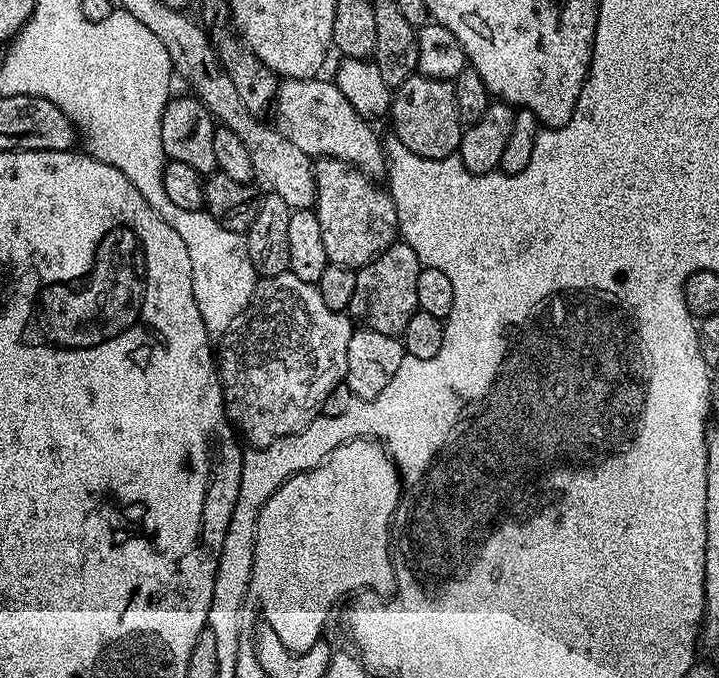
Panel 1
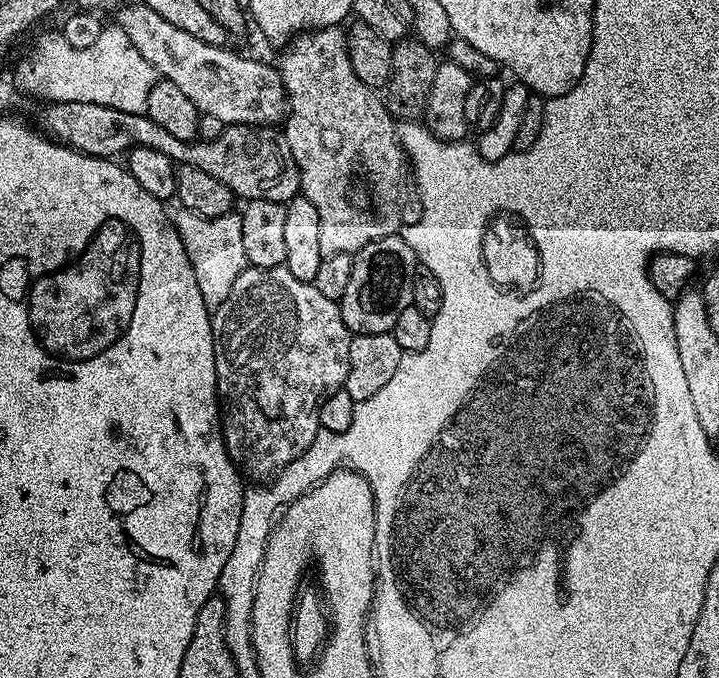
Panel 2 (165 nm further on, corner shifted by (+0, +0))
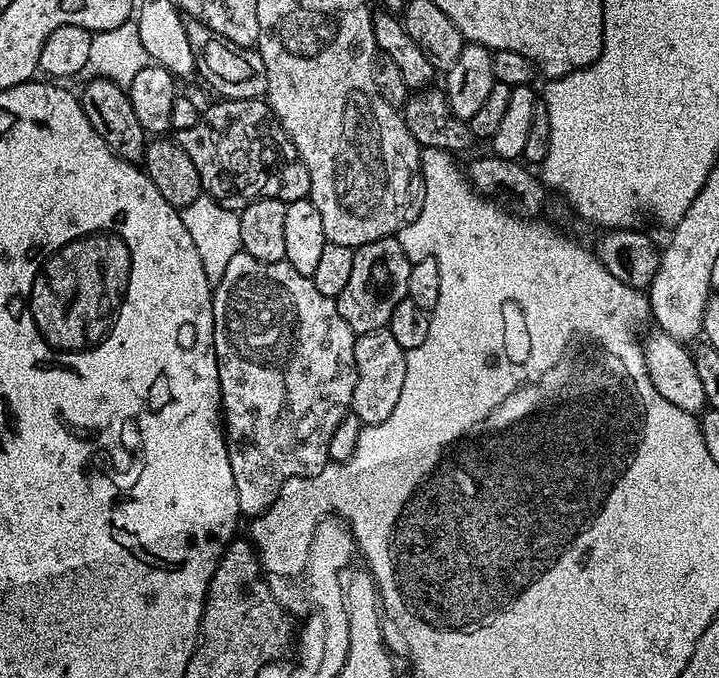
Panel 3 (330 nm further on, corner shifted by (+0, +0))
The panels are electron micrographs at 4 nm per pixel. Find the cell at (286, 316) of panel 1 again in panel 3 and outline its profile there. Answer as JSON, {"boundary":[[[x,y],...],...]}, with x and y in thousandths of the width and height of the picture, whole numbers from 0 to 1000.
{"boundary":[[[338,369],[320,381],[318,391],[305,416],[296,423],[295,462],[298,463],[298,510],[303,534],[306,569],[306,594],[309,597],[309,624],[317,652],[320,693],[325,693],[325,717],[331,723],[331,743],[335,760],[349,764],[362,761],[384,737],[392,717],[410,702],[435,702],[442,693],[452,690],[459,677],[459,646],[465,634],[487,608],[492,587],[492,563],[495,562],[495,535],[492,534],[492,510],[495,491],[487,487],[481,472],[470,462],[466,441],[444,432],[431,407],[414,404],[403,389],[394,383],[387,388],[360,386]]]}

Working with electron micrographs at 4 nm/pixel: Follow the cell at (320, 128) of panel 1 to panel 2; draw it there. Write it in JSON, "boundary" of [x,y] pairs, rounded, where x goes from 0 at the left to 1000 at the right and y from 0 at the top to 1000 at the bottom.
{"boundary":[[[204,3],[195,6],[174,4],[171,10],[160,19],[160,40],[170,44],[170,50],[175,50],[175,56],[181,56],[181,62],[186,62],[186,74],[192,74],[192,80],[197,80],[197,86],[203,86],[203,91],[209,91],[209,97],[214,97],[214,103],[227,117],[242,121],[242,127],[249,127],[259,137],[259,145],[264,145],[264,150],[270,150],[270,156],[280,168],[298,168],[298,174],[309,174],[309,180],[316,186],[318,183],[370,183],[384,186],[396,176],[398,171],[398,137],[395,122],[389,114],[388,105],[382,99],[378,100],[373,94],[366,94],[362,88],[349,88],[345,83],[332,83],[328,77],[321,77],[321,69],[307,68],[303,65],[288,65],[287,62],[275,62],[275,56],[270,56],[270,50],[259,50],[259,44],[248,44],[248,38],[239,37],[238,32],[231,32],[231,27],[224,27],[220,21],[214,21],[214,15],[209,15]]]}

